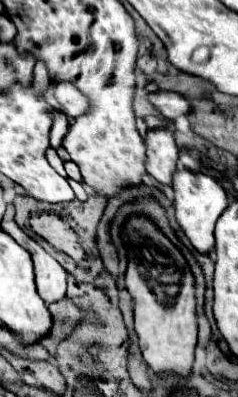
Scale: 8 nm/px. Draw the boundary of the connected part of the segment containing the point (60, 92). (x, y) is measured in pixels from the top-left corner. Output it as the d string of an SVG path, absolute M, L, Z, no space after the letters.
M69 82L55 84L53 96L63 106L67 116L79 116L81 112L85 112L85 108L89 108L89 102L85 100L85 96Z

